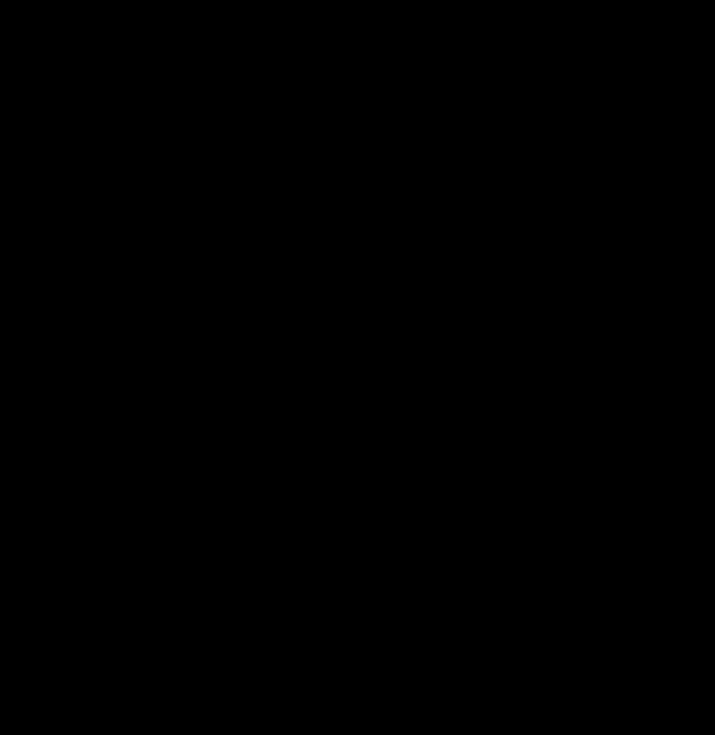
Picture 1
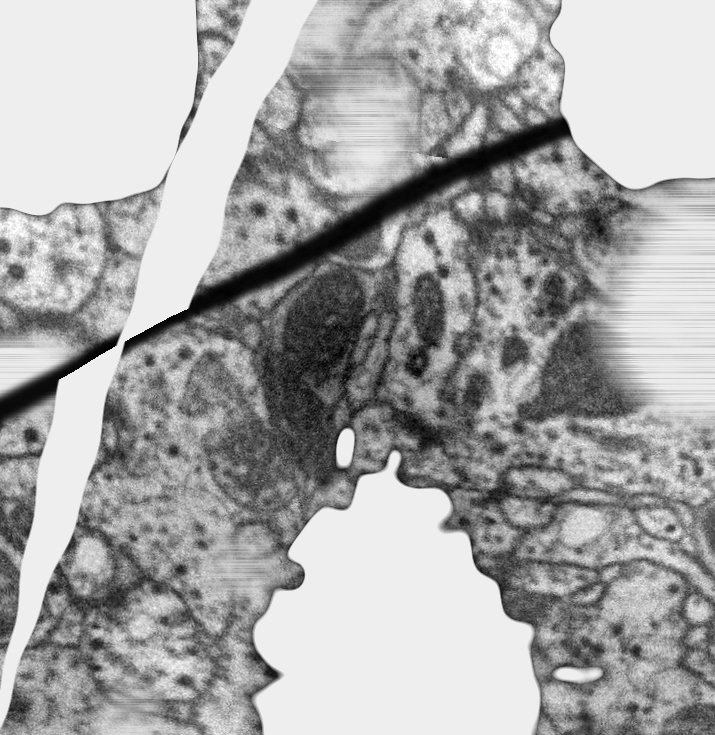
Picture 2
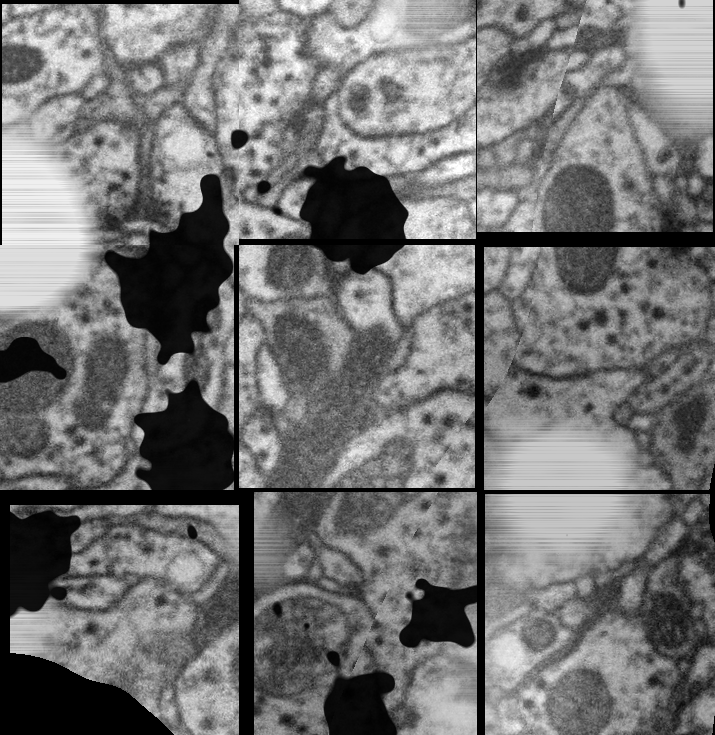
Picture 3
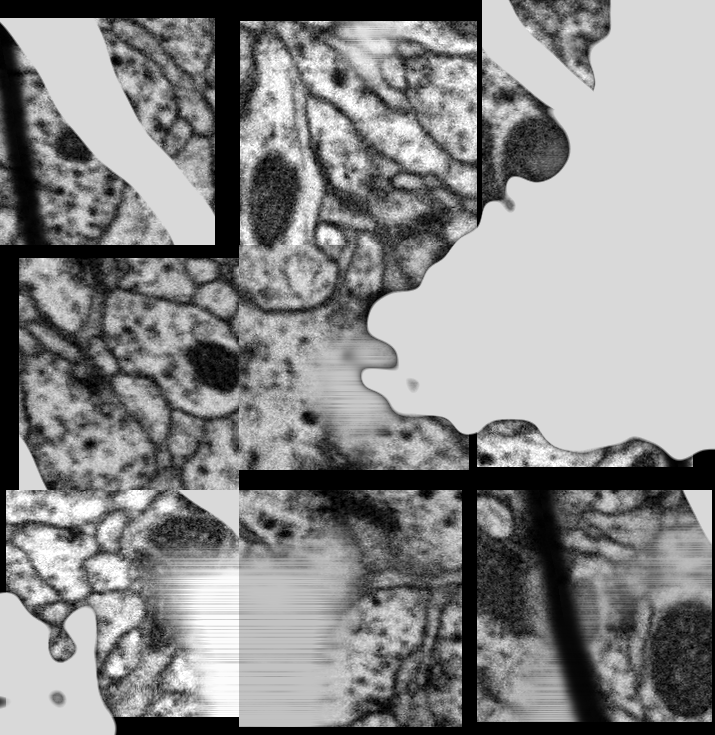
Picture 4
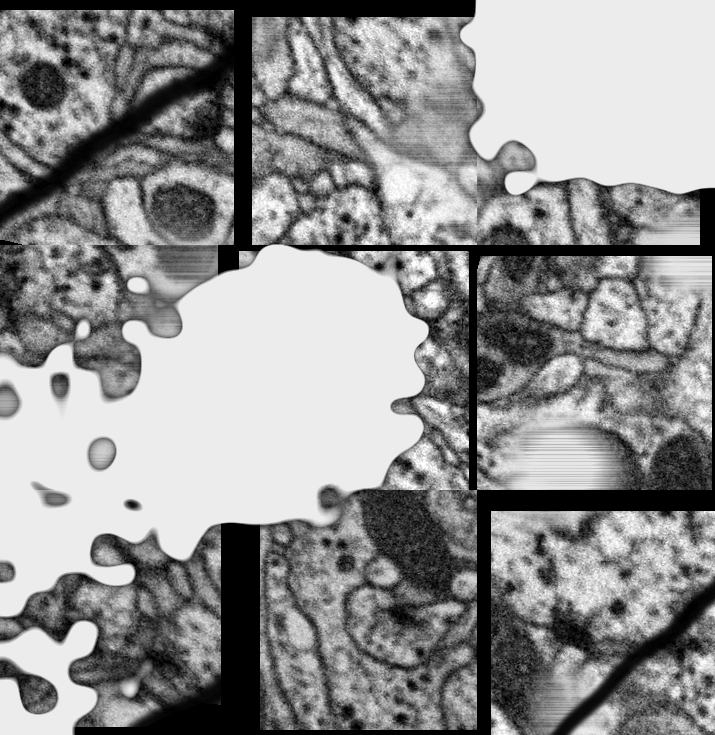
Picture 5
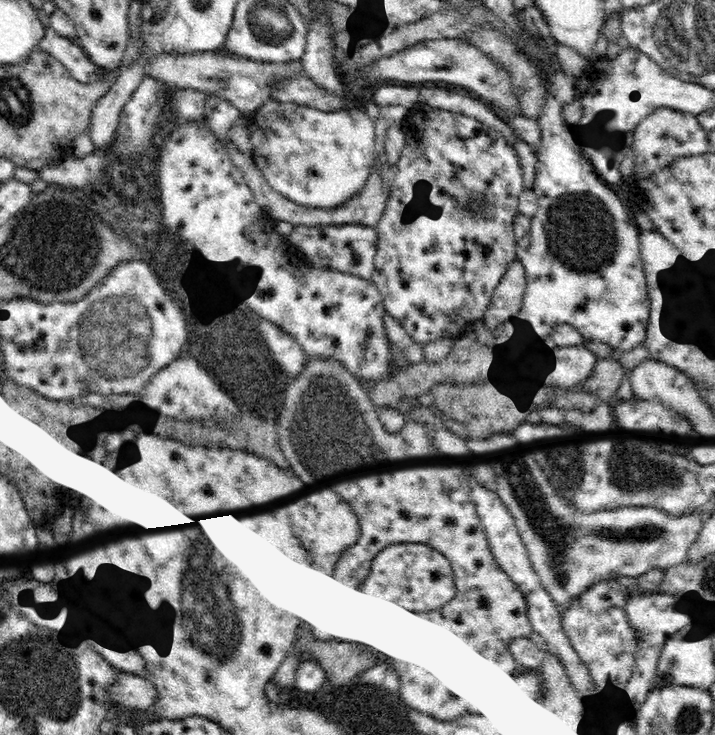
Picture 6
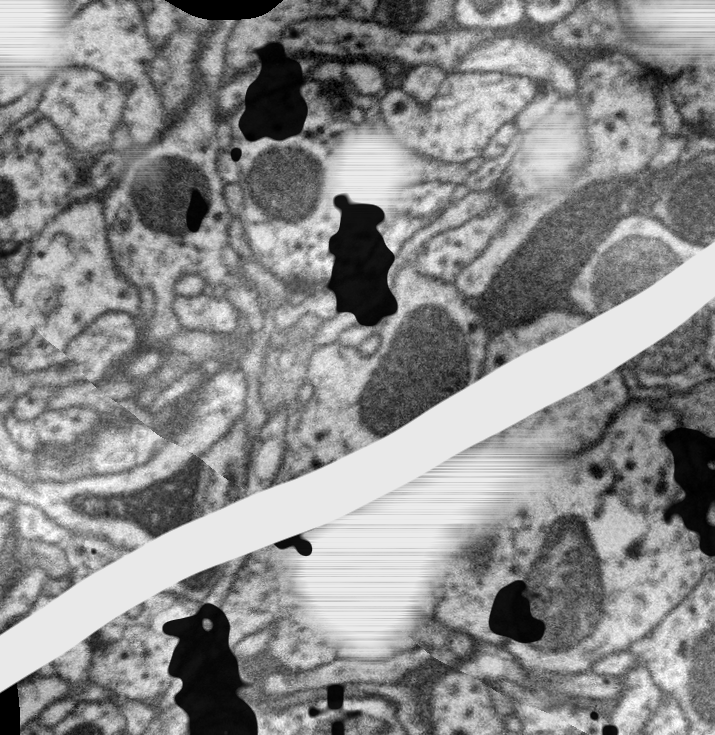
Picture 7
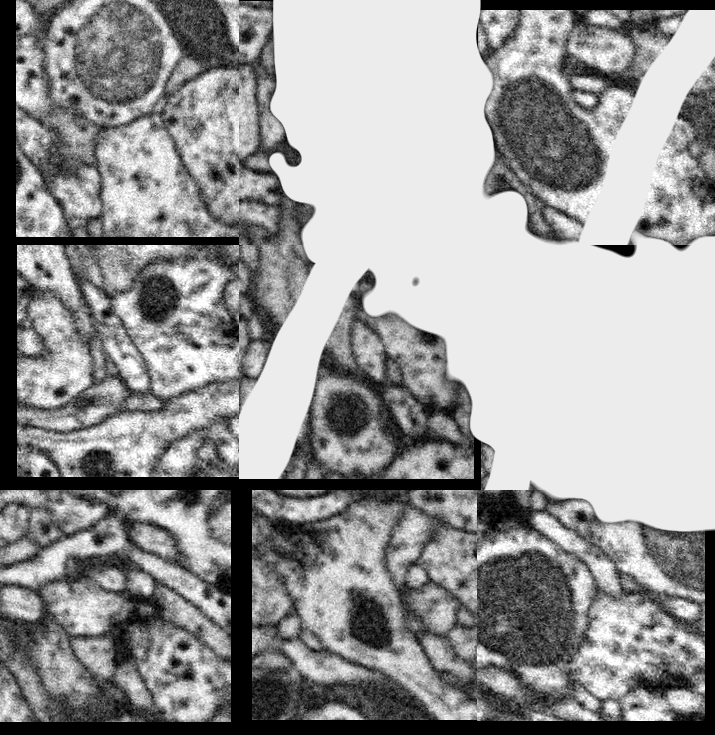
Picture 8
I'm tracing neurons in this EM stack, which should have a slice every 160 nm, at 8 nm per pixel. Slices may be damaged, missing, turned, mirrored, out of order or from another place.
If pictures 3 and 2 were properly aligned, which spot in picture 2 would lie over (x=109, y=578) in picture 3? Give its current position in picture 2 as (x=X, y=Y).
(x=505, y=556)

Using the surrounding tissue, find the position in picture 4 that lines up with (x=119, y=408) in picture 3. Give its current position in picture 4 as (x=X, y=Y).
(x=659, y=688)

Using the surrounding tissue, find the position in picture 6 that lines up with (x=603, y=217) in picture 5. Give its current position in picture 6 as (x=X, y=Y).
(x=89, y=54)

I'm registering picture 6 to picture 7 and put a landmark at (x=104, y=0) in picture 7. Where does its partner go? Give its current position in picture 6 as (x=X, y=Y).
(x=634, y=41)

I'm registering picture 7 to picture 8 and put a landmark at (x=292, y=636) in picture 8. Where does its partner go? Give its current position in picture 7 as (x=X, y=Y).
(x=678, y=151)

